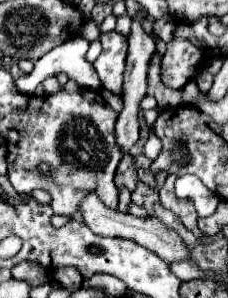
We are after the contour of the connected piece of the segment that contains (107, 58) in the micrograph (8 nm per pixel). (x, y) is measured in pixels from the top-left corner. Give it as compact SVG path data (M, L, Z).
M117 32L101 34L99 40L103 50L99 58L93 62L93 66L99 74L103 88L111 90L113 94L119 94L123 82L123 64L127 56L127 40Z

